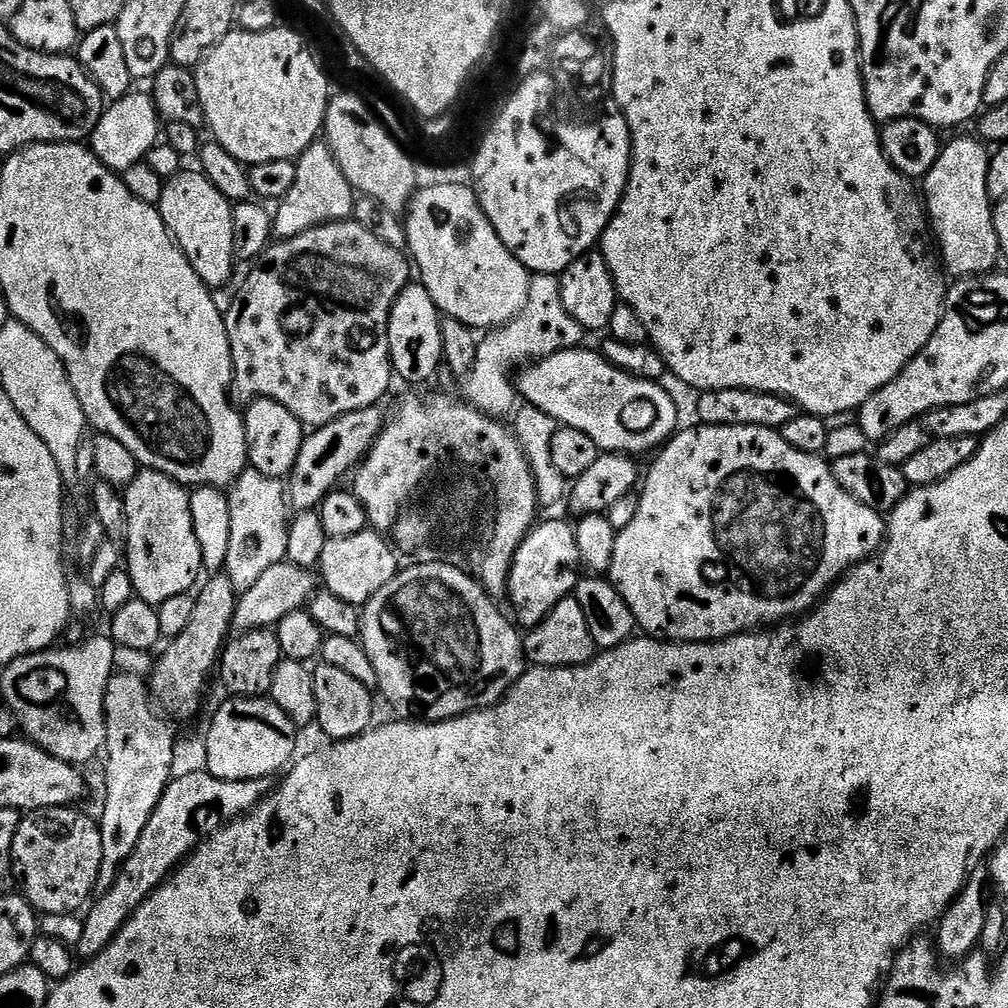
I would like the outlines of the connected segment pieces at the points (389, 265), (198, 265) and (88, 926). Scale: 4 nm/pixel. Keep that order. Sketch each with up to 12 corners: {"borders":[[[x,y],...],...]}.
{"borders":[[[349,218],[269,243],[232,388],[312,430],[377,407],[413,279]],[[199,170],[170,177],[162,222],[219,290],[238,267],[233,201]],[[268,778],[171,780],[114,886],[83,917],[87,962]]]}

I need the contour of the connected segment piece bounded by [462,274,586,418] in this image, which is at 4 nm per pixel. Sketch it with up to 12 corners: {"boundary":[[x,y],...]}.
{"boundary":[[536,274],[526,306],[481,339],[463,399],[517,411],[514,373],[585,343],[559,279]]}

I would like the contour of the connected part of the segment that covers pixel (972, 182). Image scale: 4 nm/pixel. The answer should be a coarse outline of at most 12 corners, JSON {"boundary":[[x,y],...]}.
{"boundary":[[947,141],[922,203],[952,278],[1002,260],[990,152]]}

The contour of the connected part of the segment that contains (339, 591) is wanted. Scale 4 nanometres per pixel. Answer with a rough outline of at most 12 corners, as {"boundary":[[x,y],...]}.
{"boundary":[[375,530],[328,539],[318,565],[327,592],[363,606],[398,571]]}

